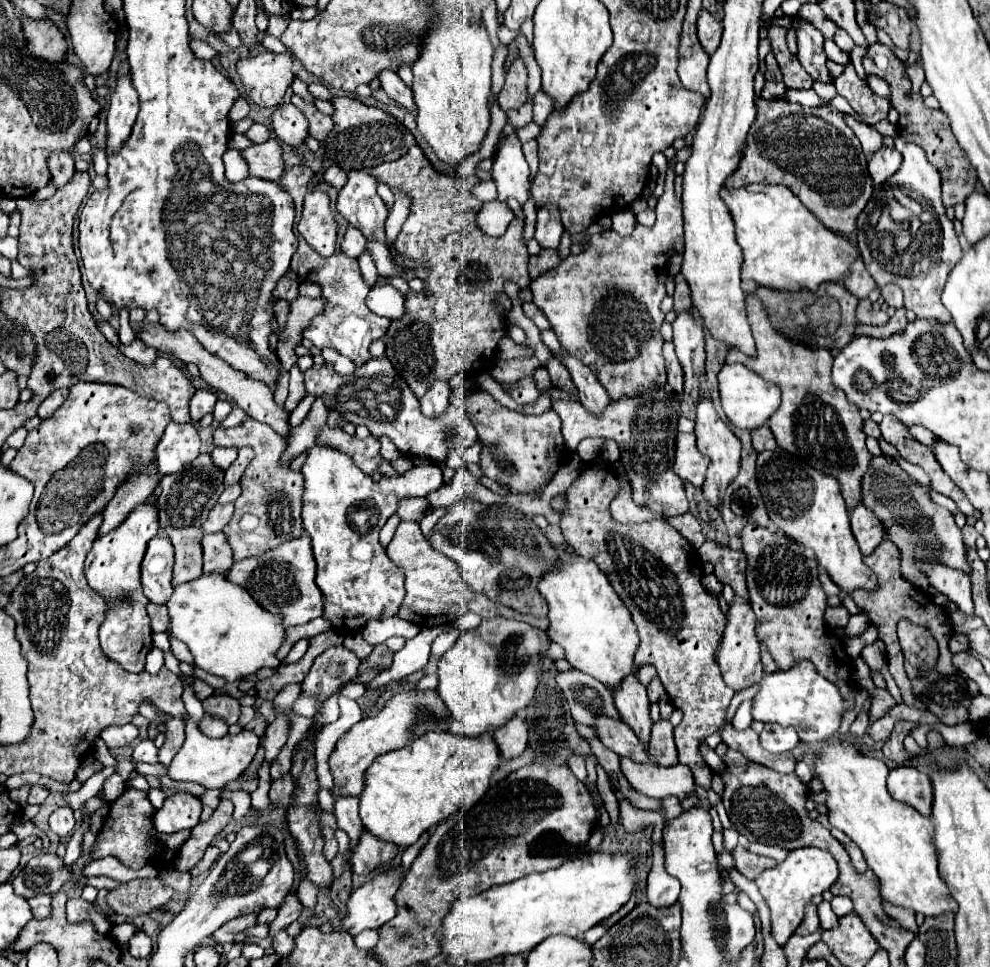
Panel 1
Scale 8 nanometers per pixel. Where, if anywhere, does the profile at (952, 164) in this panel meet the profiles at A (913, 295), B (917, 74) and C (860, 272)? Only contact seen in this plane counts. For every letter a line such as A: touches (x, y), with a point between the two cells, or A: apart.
A: touches (928, 162)
B: touches (911, 83)
C: apart

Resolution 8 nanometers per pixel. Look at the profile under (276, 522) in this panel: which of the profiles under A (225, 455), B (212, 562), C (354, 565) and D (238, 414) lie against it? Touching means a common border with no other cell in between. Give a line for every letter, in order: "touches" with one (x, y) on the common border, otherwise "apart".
A: touches (227, 446)
B: touches (229, 545)
C: touches (301, 500)
D: touches (233, 426)

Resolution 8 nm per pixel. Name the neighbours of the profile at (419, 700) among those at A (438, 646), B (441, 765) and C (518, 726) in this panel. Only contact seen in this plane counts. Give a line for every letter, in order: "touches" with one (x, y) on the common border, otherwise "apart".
A: apart
B: touches (379, 756)
C: touches (444, 703)

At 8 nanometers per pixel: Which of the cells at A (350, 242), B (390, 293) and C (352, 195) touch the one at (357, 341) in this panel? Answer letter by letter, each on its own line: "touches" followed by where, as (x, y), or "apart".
A: touches (341, 245)
B: touches (371, 310)
C: touches (343, 217)

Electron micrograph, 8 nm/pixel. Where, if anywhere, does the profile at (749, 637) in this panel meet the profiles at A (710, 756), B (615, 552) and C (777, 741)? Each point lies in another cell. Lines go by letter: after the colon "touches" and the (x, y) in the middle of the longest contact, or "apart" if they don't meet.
A: apart
B: touches (716, 659)
C: apart

